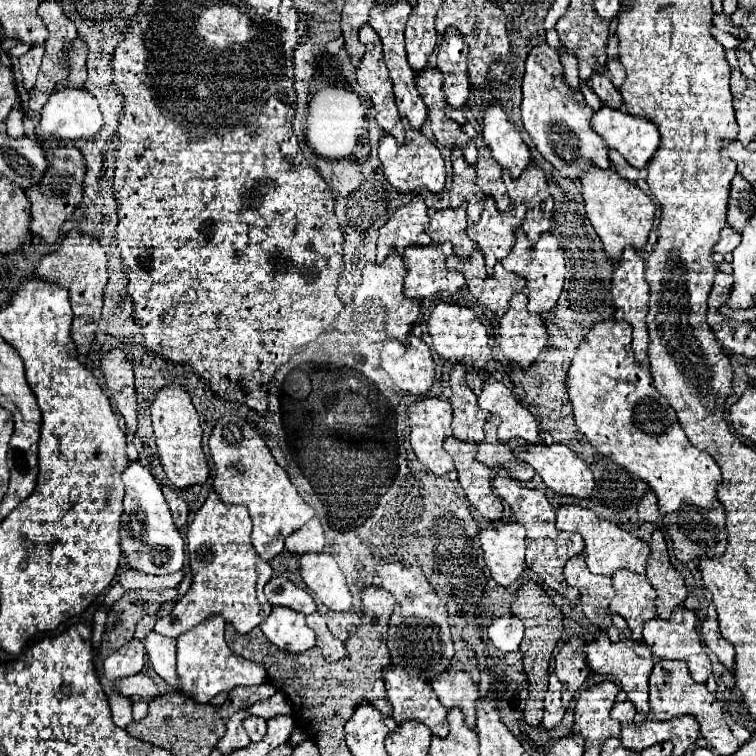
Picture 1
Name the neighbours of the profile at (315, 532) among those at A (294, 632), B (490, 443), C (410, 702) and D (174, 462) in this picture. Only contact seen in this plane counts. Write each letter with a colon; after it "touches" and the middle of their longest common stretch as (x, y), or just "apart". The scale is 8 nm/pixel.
A: apart
B: apart
C: apart
D: apart

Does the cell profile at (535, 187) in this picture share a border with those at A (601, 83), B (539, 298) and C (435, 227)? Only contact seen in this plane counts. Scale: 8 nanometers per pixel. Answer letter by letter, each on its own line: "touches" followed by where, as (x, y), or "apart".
A: apart
B: touches (529, 238)
C: apart

